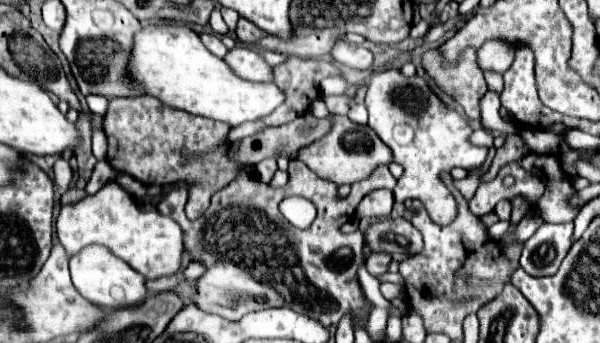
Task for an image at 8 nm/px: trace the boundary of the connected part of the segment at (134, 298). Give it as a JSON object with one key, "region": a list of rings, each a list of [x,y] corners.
{"region":[[[96,244],[84,248],[80,254],[70,258],[70,274],[72,274],[72,284],[80,292],[80,296],[84,296],[88,302],[96,306],[106,306],[112,310],[134,308],[144,304],[148,296],[146,278],[140,276],[140,272],[136,272],[134,268],[130,268],[124,260],[116,258],[112,252]]]}

